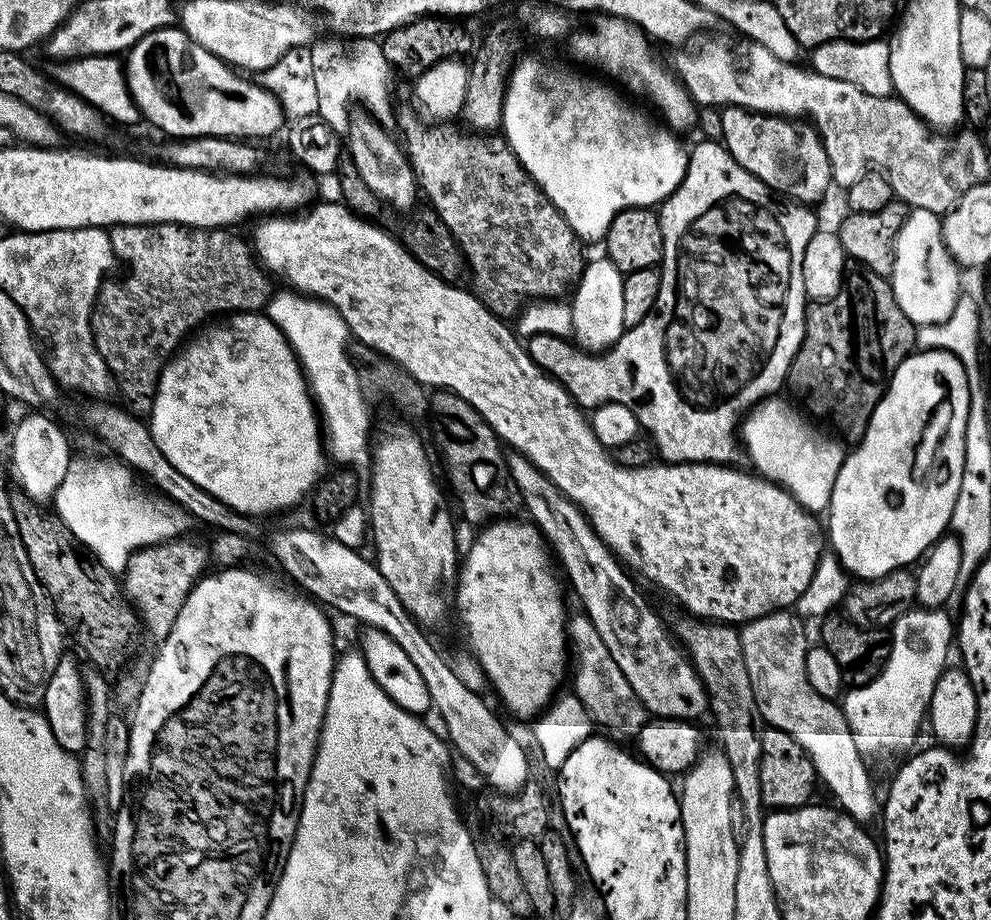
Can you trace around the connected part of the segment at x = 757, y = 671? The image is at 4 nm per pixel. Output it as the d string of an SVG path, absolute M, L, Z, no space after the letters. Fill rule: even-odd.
M781 610L739 629L746 674L750 674L750 686L754 686L756 710L765 725L790 734L806 750L810 762L814 762L819 783L836 795L835 803L846 815L864 826L867 820L878 816L876 788L864 765L866 757L854 744L841 705L825 696L813 681L813 685L808 681L808 640L802 625L800 616Z

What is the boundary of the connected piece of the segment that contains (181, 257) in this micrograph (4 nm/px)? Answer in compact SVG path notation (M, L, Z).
M117 224L115 228L111 229L112 252L121 265L125 264L128 267L128 273L125 274L124 280L116 280L113 284L108 282L101 287L100 294L96 297L95 309L92 313L92 337L96 339L96 349L100 351L102 358L108 364L108 369L112 372L115 387L118 389L118 392L121 392L128 399L129 405L127 404L127 407L133 413L139 414L138 412L142 411L143 408L144 411L151 409L152 397L156 394L156 382L160 378L160 371L172 359L177 349L185 343L189 333L199 329L205 322L216 318L211 318L211 316L216 316L219 312L224 312L223 314L239 314L242 312L260 312L267 309L269 299L274 292L274 287L272 288L271 284L273 281L270 279L269 273L258 263L253 249L245 241L244 245L238 237L231 236L230 233L231 231L224 230L219 235L209 235L207 231L197 230L179 224Z

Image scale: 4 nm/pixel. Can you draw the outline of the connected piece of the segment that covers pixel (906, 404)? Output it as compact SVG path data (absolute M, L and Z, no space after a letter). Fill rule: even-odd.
M916 350L908 355L894 370L892 381L888 384L884 397L878 402L874 414L868 423L868 429L859 444L855 445L845 455L844 465L838 470L838 478L834 482L832 497L826 509L826 540L840 560L844 571L851 574L860 582L876 580L879 576L885 576L905 566L917 563L931 549L932 545L949 531L952 523L952 511L955 508L955 500L958 498L959 488L962 486L964 472L964 459L966 458L966 442L968 423L972 415L972 388L968 385L968 372L964 369L965 361L959 356L952 356L949 352L935 350Z

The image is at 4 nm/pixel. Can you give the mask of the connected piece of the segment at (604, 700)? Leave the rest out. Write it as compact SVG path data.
M577 614L569 619L566 631L570 637L571 647L574 649L574 660L576 656L576 677L573 678L574 695L582 702L582 706L588 711L589 716L597 725L604 728L613 728L616 732L639 733L649 719L650 713L644 704L634 694L630 682L626 682L626 674L618 670L618 662L606 650L606 642L598 638L598 630L589 622L588 617Z

